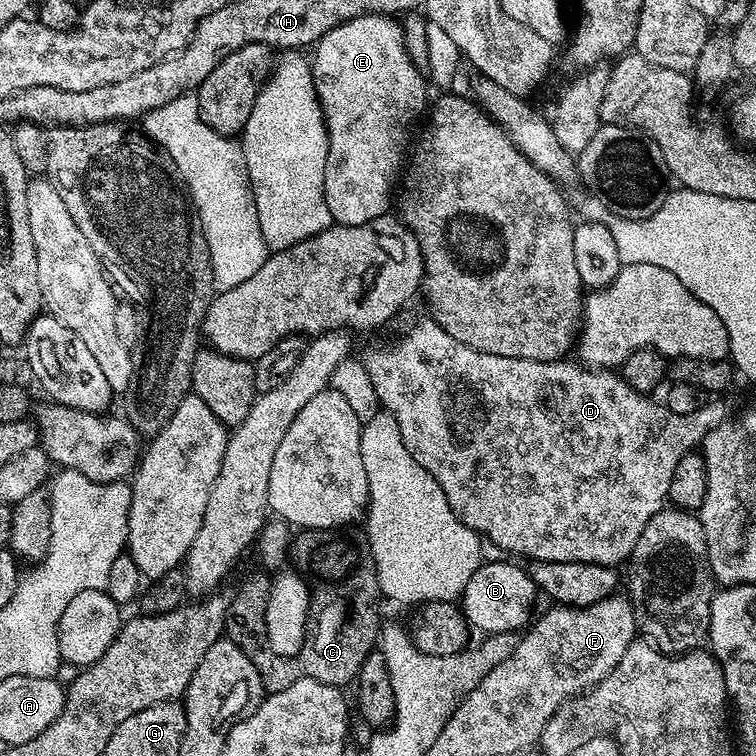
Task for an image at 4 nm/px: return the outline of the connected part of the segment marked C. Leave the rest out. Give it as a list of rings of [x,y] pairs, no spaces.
[[[330,528],[300,530],[295,533],[290,544],[290,556],[294,561],[300,560],[298,571],[310,585],[310,607],[308,610],[308,633],[304,639],[302,650],[293,656],[276,656],[268,648],[266,638],[266,602],[268,601],[267,579],[252,576],[240,589],[231,593],[228,601],[228,613],[224,619],[224,631],[227,639],[232,640],[250,658],[252,665],[260,676],[260,684],[268,687],[269,693],[281,692],[299,680],[317,680],[335,688],[343,689],[344,684],[351,685],[360,672],[362,662],[377,647],[377,636],[380,633],[382,616],[380,616],[380,583],[372,559],[372,551],[368,549],[363,539],[355,540],[352,536]]]

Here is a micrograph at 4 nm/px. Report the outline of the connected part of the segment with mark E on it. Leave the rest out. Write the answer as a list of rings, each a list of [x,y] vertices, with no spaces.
[[[387,13],[356,16],[332,27],[316,42],[313,51],[314,56],[312,55],[310,60],[312,80],[328,130],[323,184],[326,206],[330,210],[333,223],[366,225],[389,211],[390,196],[392,194],[393,197],[394,194],[392,186],[395,178],[397,181],[408,148],[408,130],[424,106],[427,107],[428,86],[421,69],[409,58],[405,48],[403,25]]]

